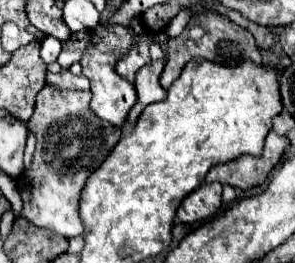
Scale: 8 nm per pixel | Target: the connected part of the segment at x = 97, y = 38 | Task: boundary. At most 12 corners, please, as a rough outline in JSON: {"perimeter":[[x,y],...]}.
{"perimeter":[[101,23],[79,61],[91,109],[123,125],[135,87],[115,71],[133,47],[129,27]]}

